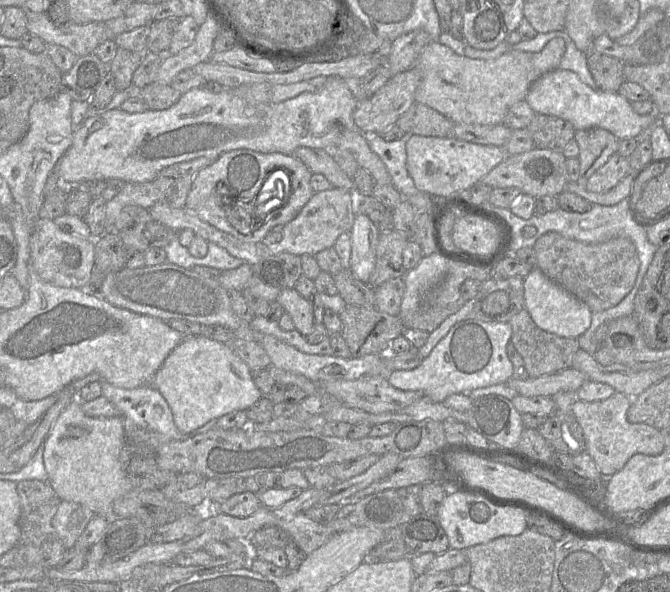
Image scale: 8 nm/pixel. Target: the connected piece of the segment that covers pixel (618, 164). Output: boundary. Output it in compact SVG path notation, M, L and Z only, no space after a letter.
M618 152L596 170L586 181L585 188L590 192L605 193L615 187L624 177L630 174L629 157Z

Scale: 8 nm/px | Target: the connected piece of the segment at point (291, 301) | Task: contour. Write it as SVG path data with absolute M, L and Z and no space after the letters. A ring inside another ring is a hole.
M295 288L281 290L276 300L290 315L295 329L303 336L307 336L315 325L312 306L307 298L301 296Z

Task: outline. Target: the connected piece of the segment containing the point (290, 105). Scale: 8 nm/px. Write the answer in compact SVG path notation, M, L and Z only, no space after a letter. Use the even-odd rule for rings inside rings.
M328 77L325 84L319 90L303 92L294 98L273 105L251 105L243 98L237 96L233 88L224 88L223 91L215 94L208 91L203 86L197 87L182 94L174 105L165 110L148 110L142 113L128 113L120 108L115 108L104 113L88 117L79 127L74 128L72 144L57 164L57 175L62 186L79 186L80 183L87 180L108 181L111 179L120 179L124 182L131 183L146 183L152 182L163 169L173 164L190 161L199 157L205 157L215 161L221 154L230 150L250 149L261 153L279 152L284 154L293 154L293 152L299 147L334 150L339 146L339 139L342 130L360 131L353 120L353 112L358 106L358 103L359 102L354 98L353 94L344 82L344 79L340 77Z

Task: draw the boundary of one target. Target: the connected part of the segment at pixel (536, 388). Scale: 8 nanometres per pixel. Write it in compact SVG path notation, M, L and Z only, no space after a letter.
M570 367L537 378L528 377L525 380L510 378L506 383L522 396L553 397L560 392L576 393L587 380L584 373Z

